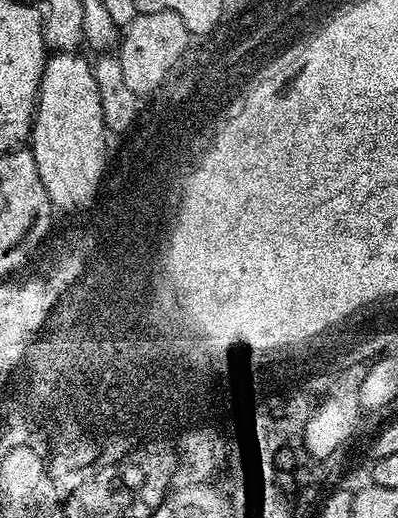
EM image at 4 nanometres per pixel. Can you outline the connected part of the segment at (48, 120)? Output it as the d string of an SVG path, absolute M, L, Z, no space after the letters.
M62 49L47 58L46 68L38 86L38 105L34 113L34 125L32 128L32 150L36 161L36 169L40 173L40 181L43 182L46 192L49 195L54 195L54 199L65 207L68 205L78 207L78 203L86 203L86 199L90 199L90 194L94 191L94 183L98 183L98 170L102 167L102 135L105 133L104 113L100 109L100 89L96 89L94 68L89 58L86 60L84 56L78 54L82 53L75 53L70 49Z

